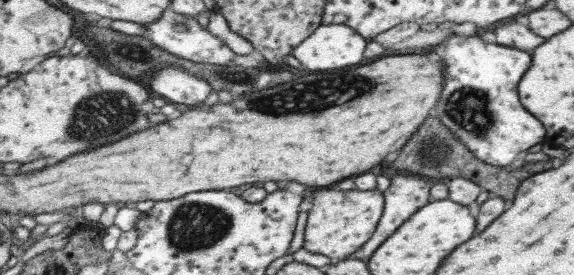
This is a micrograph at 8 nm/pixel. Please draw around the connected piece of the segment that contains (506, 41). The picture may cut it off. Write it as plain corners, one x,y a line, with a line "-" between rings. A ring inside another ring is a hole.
513,19
497,24
493,27
495,43
509,48
521,49
523,52
533,54
535,46
543,40
533,34
529,27
516,23

